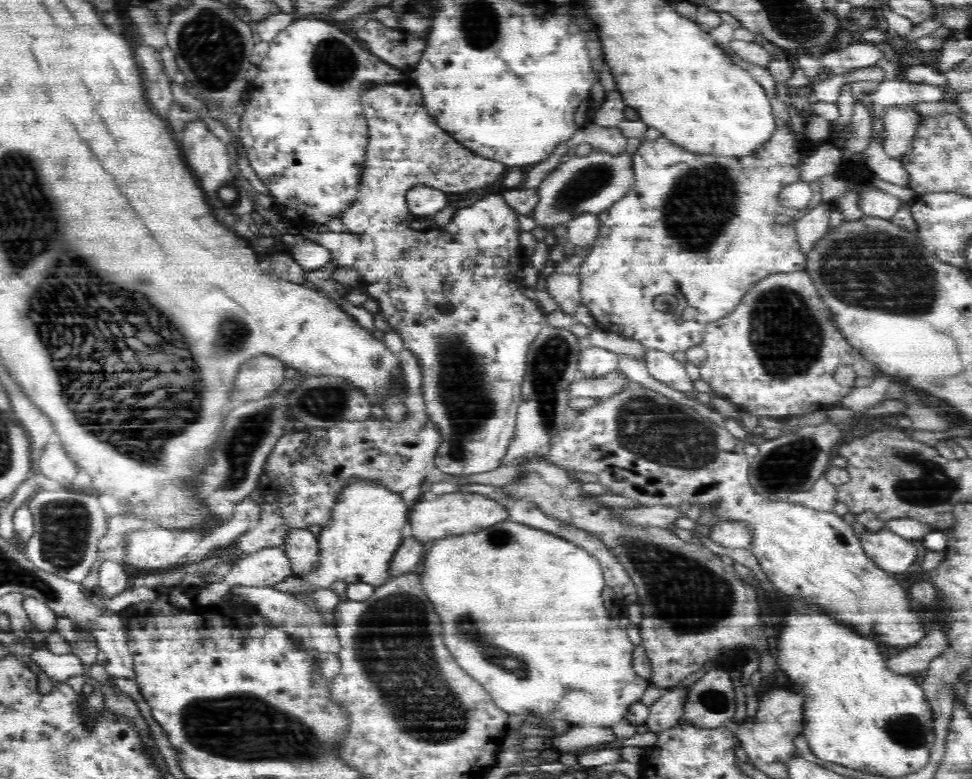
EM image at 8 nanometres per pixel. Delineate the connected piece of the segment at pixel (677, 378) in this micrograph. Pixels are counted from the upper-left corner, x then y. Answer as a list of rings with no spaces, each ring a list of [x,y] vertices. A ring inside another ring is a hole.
[[[649,350],[646,356],[647,373],[666,384],[670,390],[688,394],[694,392],[694,380],[690,378],[684,365],[681,365],[672,355],[657,350]]]

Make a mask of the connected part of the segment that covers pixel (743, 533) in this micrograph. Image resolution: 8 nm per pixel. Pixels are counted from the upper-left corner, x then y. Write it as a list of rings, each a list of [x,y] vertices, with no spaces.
[[[722,519],[712,526],[709,537],[728,548],[750,548],[754,527],[742,519]]]

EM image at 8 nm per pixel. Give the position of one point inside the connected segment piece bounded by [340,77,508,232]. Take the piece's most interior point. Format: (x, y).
(406, 148)

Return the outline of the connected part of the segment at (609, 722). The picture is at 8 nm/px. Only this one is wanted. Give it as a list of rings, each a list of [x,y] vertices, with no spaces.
[[[508,521],[474,533],[435,539],[422,566],[422,588],[444,622],[462,616],[474,620],[500,618],[508,620],[510,634],[526,636],[526,660],[510,662],[510,678],[494,678],[494,666],[488,664],[458,662],[486,690],[494,704],[507,713],[526,714],[545,722],[617,727],[626,707],[640,700],[648,688],[648,682],[630,668],[634,646],[628,642],[626,630],[614,624],[602,606],[602,572],[596,559],[585,550],[542,530]]]

